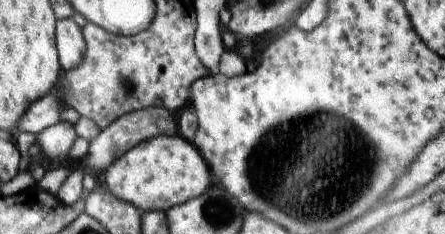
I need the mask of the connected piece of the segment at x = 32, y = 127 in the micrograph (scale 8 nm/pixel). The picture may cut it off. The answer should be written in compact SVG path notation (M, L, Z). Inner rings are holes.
M55 96L41 98L41 102L37 102L37 106L33 106L33 110L29 110L29 114L23 114L25 120L21 120L21 124L17 124L16 134L27 132L37 136L49 126L60 121L59 113L63 106L61 100Z

